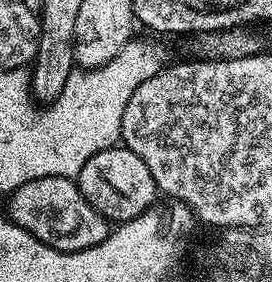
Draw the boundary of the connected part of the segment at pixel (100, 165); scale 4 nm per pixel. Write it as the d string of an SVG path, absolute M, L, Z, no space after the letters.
M124 147L104 149L87 163L76 175L77 189L87 199L87 203L95 211L99 211L110 222L120 223L141 217L158 200L159 190L155 179L151 179L151 171L147 171L147 163L135 155L135 151Z

